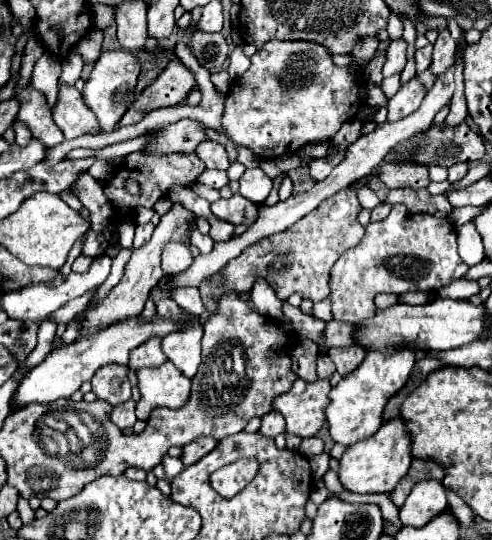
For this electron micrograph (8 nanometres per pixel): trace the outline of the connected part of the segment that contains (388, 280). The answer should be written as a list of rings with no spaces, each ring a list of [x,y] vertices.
[[[393,205],[387,219],[379,223],[369,223],[365,227],[365,235],[355,249],[345,251],[331,269],[331,313],[335,321],[351,323],[365,321],[375,315],[375,295],[377,293],[397,293],[403,295],[407,291],[427,291],[435,293],[453,279],[461,279],[469,269],[457,253],[457,233],[455,227],[449,225],[447,219],[439,219],[427,213],[411,213],[405,205]]]

